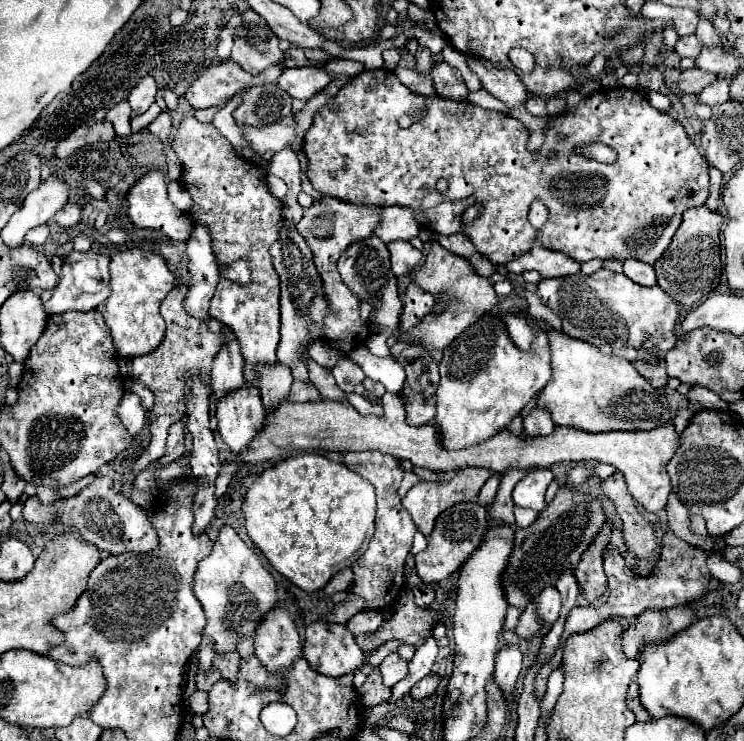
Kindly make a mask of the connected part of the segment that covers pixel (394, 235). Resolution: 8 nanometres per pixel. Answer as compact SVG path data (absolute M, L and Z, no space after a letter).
M385 206L381 214L381 222L375 228L375 234L385 242L395 240L411 240L417 238L421 230L421 224L415 220L415 214L411 214L409 208L403 206Z

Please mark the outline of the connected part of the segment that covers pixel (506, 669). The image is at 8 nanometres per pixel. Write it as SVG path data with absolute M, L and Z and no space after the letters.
M503 646L495 658L495 674L493 680L497 682L503 698L509 700L517 688L517 676L521 672L521 652L517 646Z

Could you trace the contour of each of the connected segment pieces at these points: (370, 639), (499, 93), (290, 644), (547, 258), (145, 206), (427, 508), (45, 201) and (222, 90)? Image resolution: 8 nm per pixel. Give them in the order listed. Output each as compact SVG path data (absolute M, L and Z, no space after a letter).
M405 588L399 594L393 608L395 608L395 614L391 616L391 620L383 622L377 628L377 632L361 636L361 648L365 652L377 648L379 644L383 644L391 638L399 638L405 644L419 646L431 636L435 622L441 622L447 614L447 608L433 610L433 608L417 606L413 600L413 592L409 588Z
M469 58L467 64L479 76L483 88L495 98L503 100L509 108L517 108L527 102L529 92L513 70L499 70L481 58Z
M271 610L257 628L255 656L267 672L289 670L301 654L301 640L287 610Z
M535 242L529 252L509 262L507 270L515 274L523 274L525 270L537 270L543 278L557 278L557 276L569 276L569 274L579 272L579 262L571 260L569 256L561 252L545 250L541 248L539 242Z
M151 170L147 172L143 178L139 178L135 182L135 186L125 194L125 210L127 210L127 218L131 224L139 226L139 228L151 228L151 230L159 230L165 236L169 236L173 242L187 242L191 236L191 218L181 212L179 208L175 208L175 204L169 200L167 196L167 188L173 180L169 178L167 172L159 172L159 170Z
M463 468L459 470L459 474L455 478L451 478L447 484L435 484L435 482L421 482L417 486L413 486L407 496L401 500L403 508L411 514L415 526L419 532L423 532L423 536L429 536L433 532L433 524L437 520L437 516L451 508L457 502L471 502L475 500L477 492L481 490L481 486L487 482L487 478L491 476L491 472L487 468Z
M55 176L45 180L37 190L33 190L23 200L23 206L11 216L7 226L1 230L3 244L11 250L23 246L25 234L31 228L49 222L55 216L55 212L63 208L67 198L69 198L69 186L63 180Z
M223 60L217 66L207 68L185 92L189 104L199 104L199 108L223 106L231 96L249 86L276 83L283 70L273 65L258 76L251 76L239 68L233 60Z

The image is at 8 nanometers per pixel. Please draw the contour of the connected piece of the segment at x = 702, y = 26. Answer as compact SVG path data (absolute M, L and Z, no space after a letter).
M701 20L699 26L697 26L697 32L695 32L703 44L721 44L721 38L717 34L717 30L713 28L713 24L709 24L707 20Z

